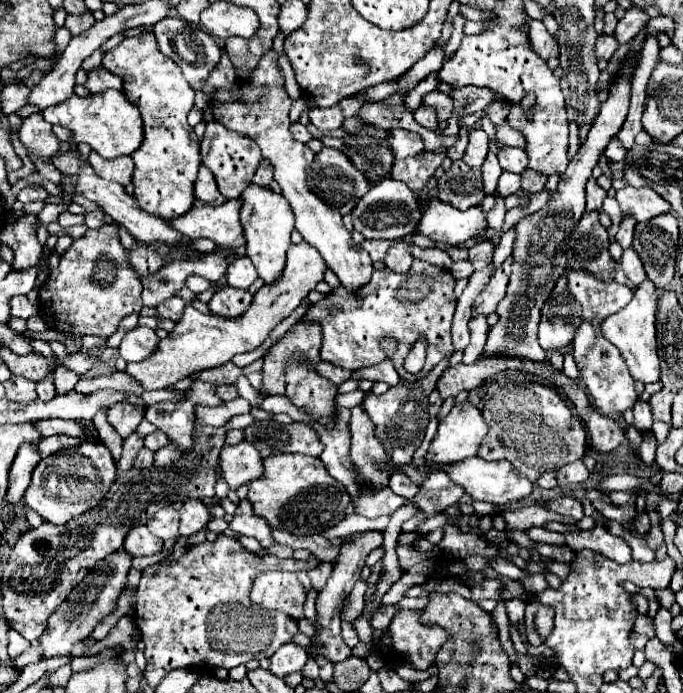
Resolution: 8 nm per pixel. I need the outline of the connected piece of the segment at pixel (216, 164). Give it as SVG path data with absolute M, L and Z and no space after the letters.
M213 120L207 122L207 130L201 140L201 160L213 172L221 194L225 198L239 198L241 192L251 184L251 178L261 162L261 154L259 154L259 146L255 146L251 138L243 138L241 134L235 134Z

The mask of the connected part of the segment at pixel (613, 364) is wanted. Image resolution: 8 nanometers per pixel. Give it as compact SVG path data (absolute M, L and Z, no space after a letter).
M569 272L569 290L583 308L581 326L573 338L573 356L579 368L581 382L585 384L595 408L601 414L621 414L637 402L635 382L627 374L627 366L623 366L619 350L601 334L601 322L617 310L625 308L633 298L633 292L627 286L617 284L615 280L609 284L599 282L597 278L591 278L591 274L587 272Z

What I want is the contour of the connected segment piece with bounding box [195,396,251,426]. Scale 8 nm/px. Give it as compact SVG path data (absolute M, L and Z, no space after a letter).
M235 398L229 402L223 402L215 408L207 408L207 406L197 406L195 410L195 422L199 422L199 426L225 426L233 416L237 414L245 414L251 410L251 404L245 398Z

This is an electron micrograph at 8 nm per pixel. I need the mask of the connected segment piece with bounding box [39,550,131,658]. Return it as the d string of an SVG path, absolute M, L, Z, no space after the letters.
M117 550L115 554L109 554L107 558L97 562L95 570L91 570L91 574L87 574L87 578L79 586L75 586L75 590L71 590L67 602L63 602L63 606L59 606L59 610L51 614L47 630L39 638L43 646L43 658L51 656L71 658L73 646L79 640L85 640L93 632L93 628L117 608L117 598L127 584L129 568L131 568L131 554L125 550Z

